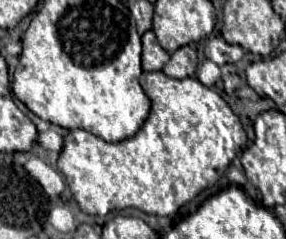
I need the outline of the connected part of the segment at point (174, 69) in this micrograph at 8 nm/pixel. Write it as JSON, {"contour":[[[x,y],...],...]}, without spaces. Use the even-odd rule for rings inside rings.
{"contour":[[[183,46],[171,54],[171,60],[165,64],[163,72],[171,78],[187,78],[195,76],[197,68],[197,52],[191,46]]]}

